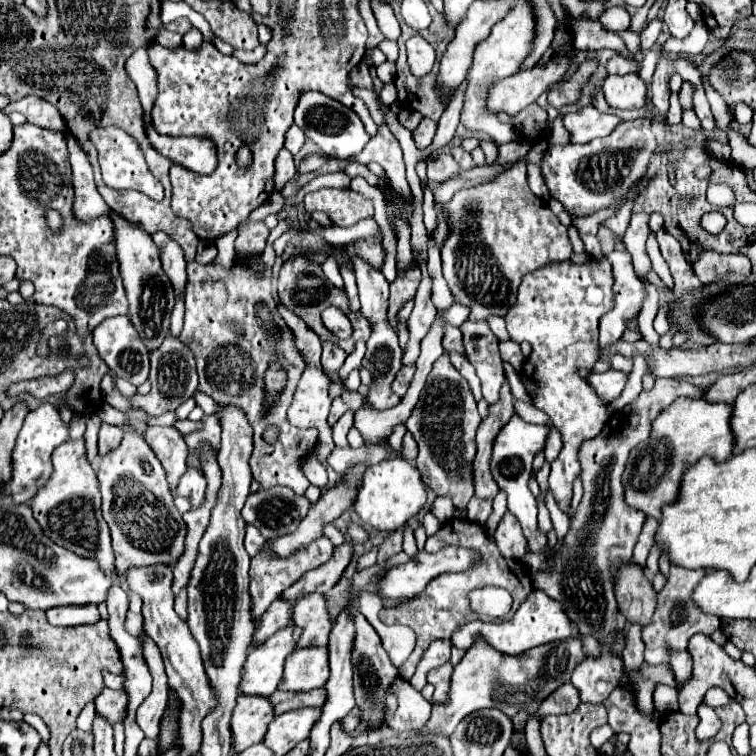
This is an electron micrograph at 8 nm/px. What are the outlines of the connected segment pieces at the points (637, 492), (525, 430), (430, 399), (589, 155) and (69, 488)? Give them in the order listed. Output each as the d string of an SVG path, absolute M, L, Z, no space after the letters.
M679 397L673 401L655 419L649 439L637 445L629 455L625 467L625 501L647 515L661 519L661 507L677 501L683 475L691 465L703 455L711 455L715 461L725 461L733 455L735 435L731 429L731 417L731 403L711 403L705 397Z
M513 415L509 419L509 423L497 435L497 443L493 445L491 473L493 473L493 479L497 481L497 485L507 493L507 509L521 523L523 533L525 533L527 541L529 541L529 551L543 553L545 555L545 561L543 561L543 569L541 571L553 573L553 557L555 557L555 551L553 549L547 549L547 535L537 525L537 501L531 491L529 491L529 487L527 487L527 481L531 477L533 459L535 459L537 453L541 453L545 449L547 435L549 435L549 427L547 425L525 423L519 415Z
M443 353L435 361L425 389L421 391L421 397L407 419L407 429L413 433L413 439L419 445L417 467L421 469L425 485L433 489L437 497L449 497L457 507L465 507L475 495L473 459L477 451L475 435L479 423L481 417L467 381Z
M649 117L623 121L605 139L547 149L541 159L541 171L551 195L577 217L587 217L607 207L619 207L627 193L645 177L653 153L657 153L657 139L651 131L651 123Z
M67 439L53 451L53 473L51 479L37 491L37 497L31 503L33 517L45 529L45 535L57 545L73 551L79 557L91 557L99 561L101 571L111 579L111 569L115 553L111 547L109 527L101 515L101 493L97 475L87 461L85 441Z

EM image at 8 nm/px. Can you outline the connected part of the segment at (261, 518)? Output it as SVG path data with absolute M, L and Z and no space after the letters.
M271 487L251 493L241 515L245 523L255 525L265 539L277 539L297 529L309 505L305 495L295 495L289 487Z

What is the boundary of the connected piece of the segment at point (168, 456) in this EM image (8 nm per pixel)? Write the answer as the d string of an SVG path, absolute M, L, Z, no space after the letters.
M149 427L145 437L149 439L151 449L157 453L159 461L165 465L165 471L169 473L169 485L175 491L177 481L181 473L187 469L187 455L189 447L185 443L183 433L179 433L175 427Z

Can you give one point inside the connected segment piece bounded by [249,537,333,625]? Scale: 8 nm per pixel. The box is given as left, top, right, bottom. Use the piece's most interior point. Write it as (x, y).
(270, 575)

